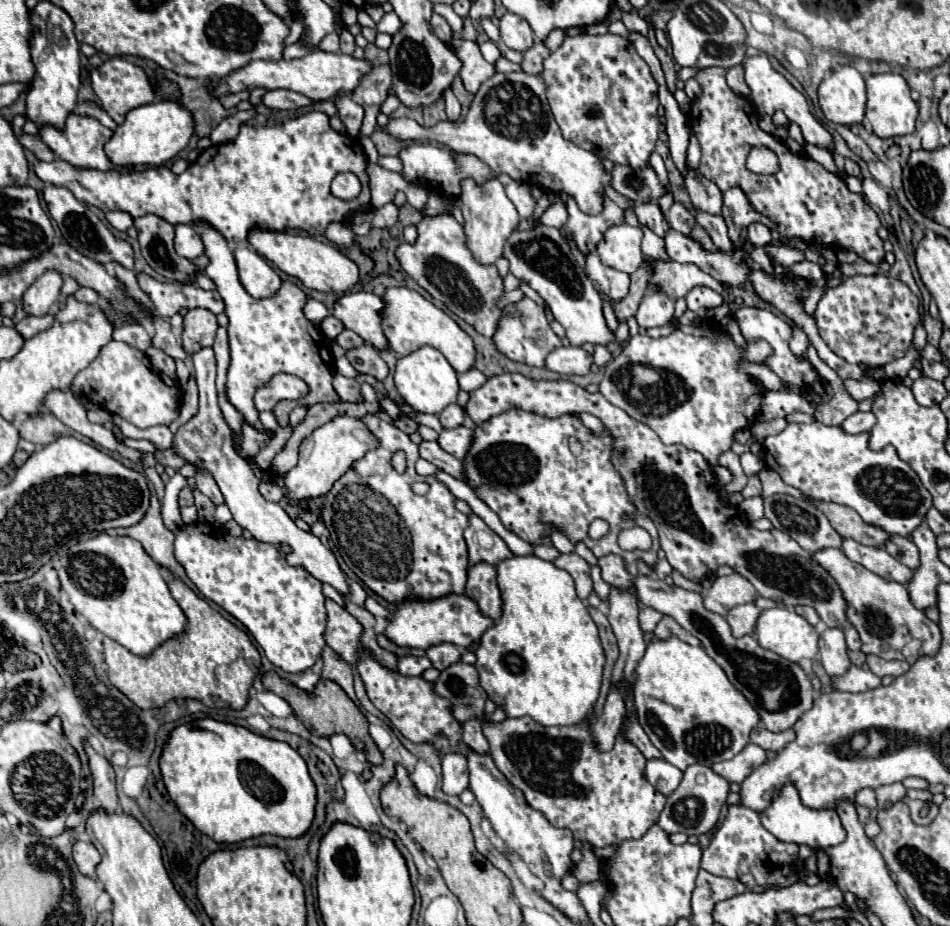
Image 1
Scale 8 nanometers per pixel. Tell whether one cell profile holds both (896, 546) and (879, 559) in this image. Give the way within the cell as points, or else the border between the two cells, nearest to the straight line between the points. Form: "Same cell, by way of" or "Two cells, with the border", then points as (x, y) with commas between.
Two cells, with the border (883, 548), (892, 557), (895, 557), (900, 563), (903, 563), (912, 570)

